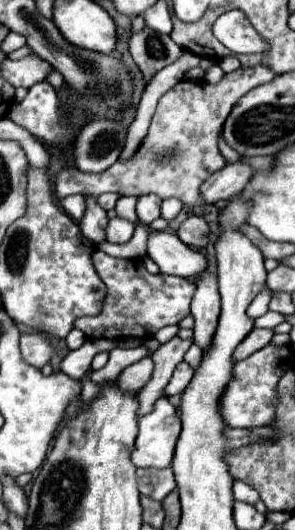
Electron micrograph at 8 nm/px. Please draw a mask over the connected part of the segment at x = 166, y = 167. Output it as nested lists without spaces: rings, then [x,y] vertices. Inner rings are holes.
[[[267,66],[239,68],[235,72],[223,74],[217,84],[209,84],[207,80],[187,80],[183,78],[175,88],[165,92],[159,98],[155,116],[149,126],[149,134],[143,138],[139,148],[129,160],[117,160],[109,170],[101,174],[85,174],[77,168],[63,168],[55,176],[55,194],[57,198],[65,198],[71,194],[91,194],[99,196],[103,192],[117,192],[121,196],[141,196],[141,194],[157,194],[159,198],[179,198],[189,206],[205,206],[201,198],[201,184],[205,178],[225,166],[223,156],[219,154],[217,142],[223,130],[223,122],[229,116],[235,102],[245,96],[249,90],[273,80],[275,74]],[[111,186],[123,188],[153,188],[145,190],[115,190]]]

